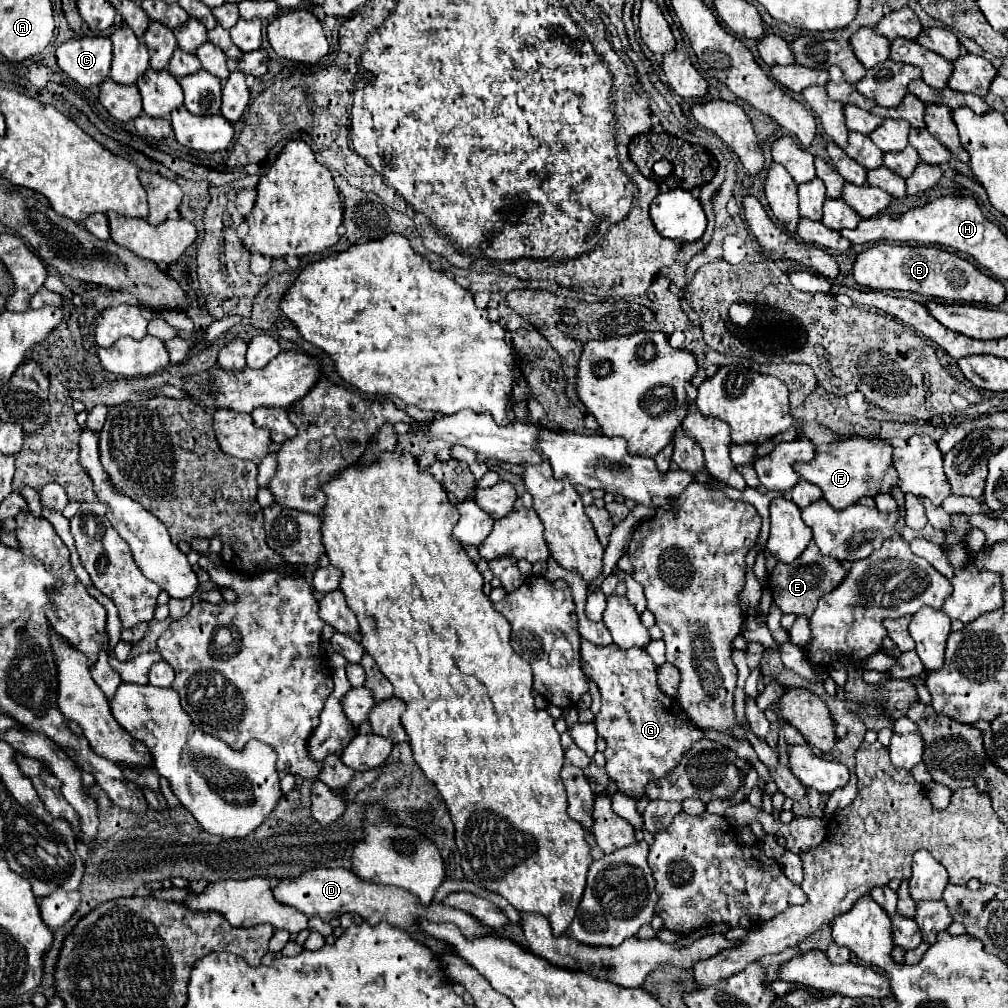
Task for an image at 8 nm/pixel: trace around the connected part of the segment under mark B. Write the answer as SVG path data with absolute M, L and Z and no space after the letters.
M877 243L857 255L853 263L853 277L859 285L869 289L913 291L925 297L939 297L945 301L983 303L989 307L997 307L1005 299L1005 287L997 279L981 273L967 259L961 259L959 255L937 249L937 247Z

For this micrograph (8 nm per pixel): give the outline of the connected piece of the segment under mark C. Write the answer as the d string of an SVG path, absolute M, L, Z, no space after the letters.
M105 35L69 39L57 49L57 65L81 87L101 85L109 77L111 39Z

